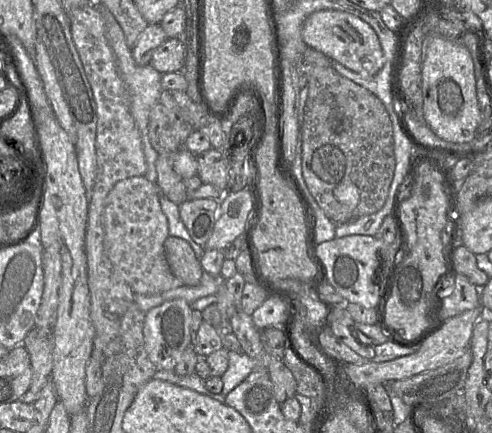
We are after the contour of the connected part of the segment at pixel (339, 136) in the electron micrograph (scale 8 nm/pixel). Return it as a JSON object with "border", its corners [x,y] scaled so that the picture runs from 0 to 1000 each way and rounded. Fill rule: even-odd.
{"border":[[[624,109],[616,127],[610,132],[610,208],[626,201],[626,224],[618,252],[618,282],[616,282],[616,351],[614,351],[614,400],[620,423],[644,467],[646,476],[654,483],[661,497],[685,520],[705,515],[715,506],[760,494],[778,480],[793,439],[793,427],[799,416],[805,372],[801,360],[801,316],[799,293],[791,263],[774,236],[774,231],[754,215],[744,203],[720,192],[717,187],[691,173],[675,152],[675,141],[657,122]],[[730,448],[730,469],[722,483],[709,483],[707,473],[697,471],[697,453],[722,453]]]}

